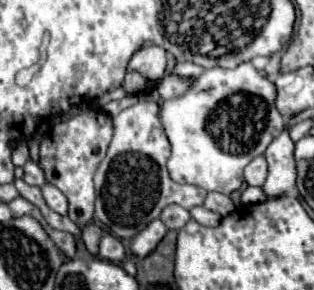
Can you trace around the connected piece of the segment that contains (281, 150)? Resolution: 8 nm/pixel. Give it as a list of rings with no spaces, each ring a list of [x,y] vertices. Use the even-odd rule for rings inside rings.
[[[284,129],[266,149],[264,157],[268,161],[268,177],[262,189],[268,197],[280,197],[296,183],[296,163],[294,163],[294,143]]]

